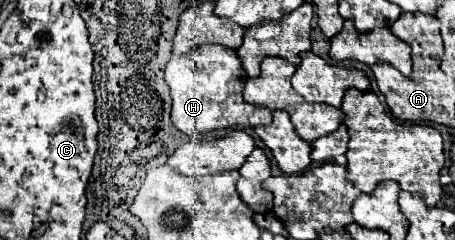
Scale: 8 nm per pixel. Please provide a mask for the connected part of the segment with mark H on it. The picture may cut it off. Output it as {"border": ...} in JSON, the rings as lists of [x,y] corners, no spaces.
{"border":[[[202,45],[188,55],[172,55],[166,65],[164,79],[172,95],[172,123],[186,135],[200,137],[218,129],[246,129],[270,125],[272,111],[248,105],[242,99],[246,71],[240,65],[236,51],[222,45]]]}

